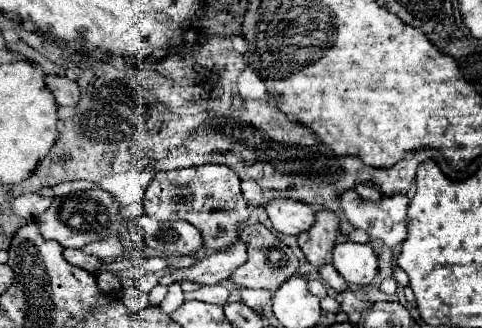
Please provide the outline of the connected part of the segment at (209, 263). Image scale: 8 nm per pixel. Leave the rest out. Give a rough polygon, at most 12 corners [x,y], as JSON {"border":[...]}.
{"border":[[245,247],[203,257],[191,267],[169,271],[175,281],[215,285],[247,259]]}

